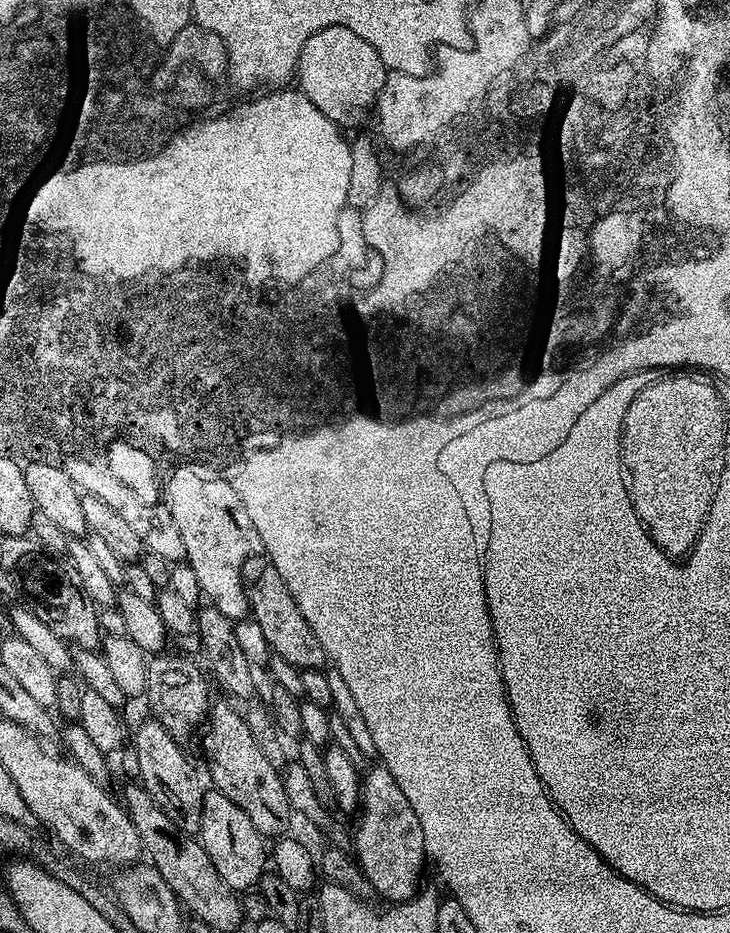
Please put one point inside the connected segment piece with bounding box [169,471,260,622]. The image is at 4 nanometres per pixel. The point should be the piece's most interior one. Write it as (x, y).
(214, 542)

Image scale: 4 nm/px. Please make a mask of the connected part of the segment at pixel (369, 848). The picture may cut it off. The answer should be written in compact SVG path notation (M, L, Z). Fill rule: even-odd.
M383 766L375 767L362 776L360 806L355 817L354 860L373 893L385 896L392 904L402 904L422 888L420 879L426 865L422 825L418 823L418 814L414 814L414 806L402 794L398 782L394 782L394 774Z

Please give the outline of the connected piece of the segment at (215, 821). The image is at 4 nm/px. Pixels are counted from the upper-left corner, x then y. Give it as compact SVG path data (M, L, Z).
M215 790L205 791L198 841L210 856L219 877L226 882L226 886L232 888L232 891L244 894L259 885L266 871L264 865L266 838L254 826L254 822L250 822L246 810L242 810L242 806L234 806L234 802L226 798L226 794Z

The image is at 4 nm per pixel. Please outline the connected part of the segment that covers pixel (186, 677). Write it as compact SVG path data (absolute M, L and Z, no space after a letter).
M158 654L148 661L147 690L144 700L148 702L151 710L149 713L153 719L162 722L172 736L178 740L184 740L184 737L193 732L196 724L207 717L212 698L209 698L207 675L194 663L196 661L178 654L166 655Z

